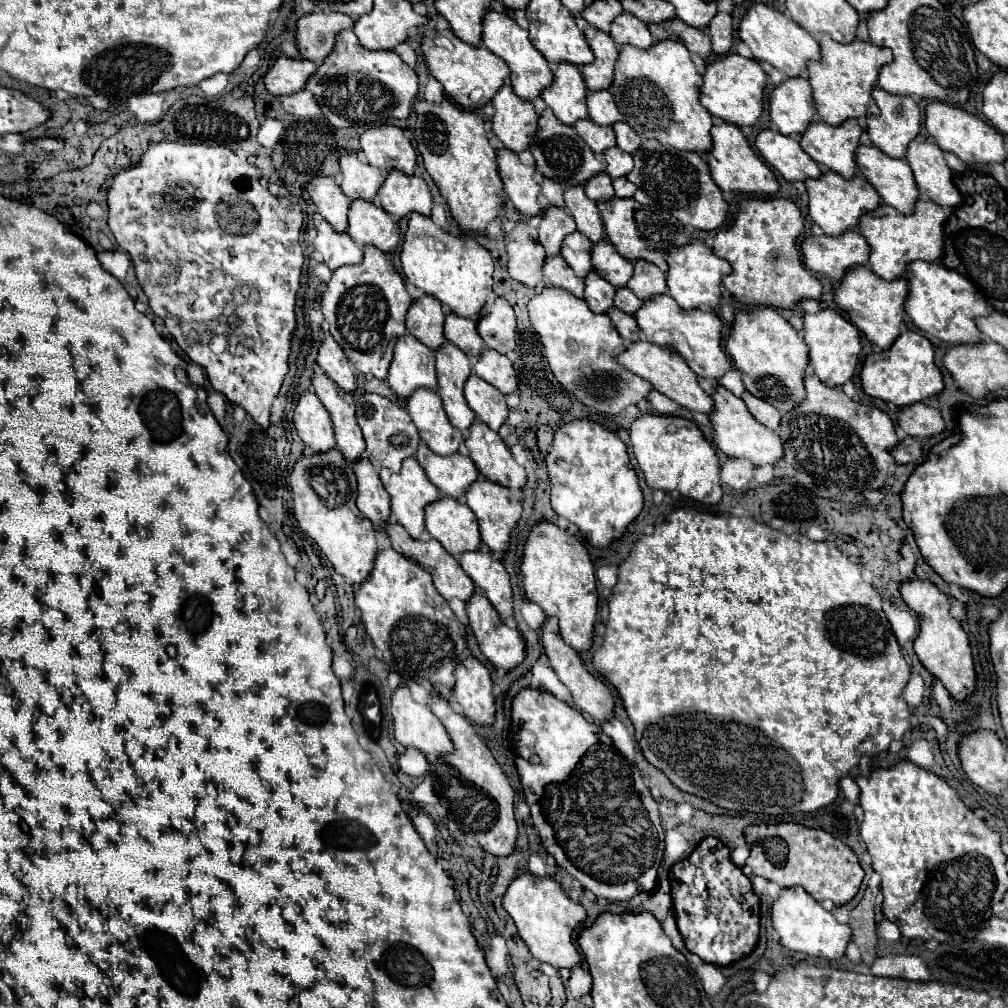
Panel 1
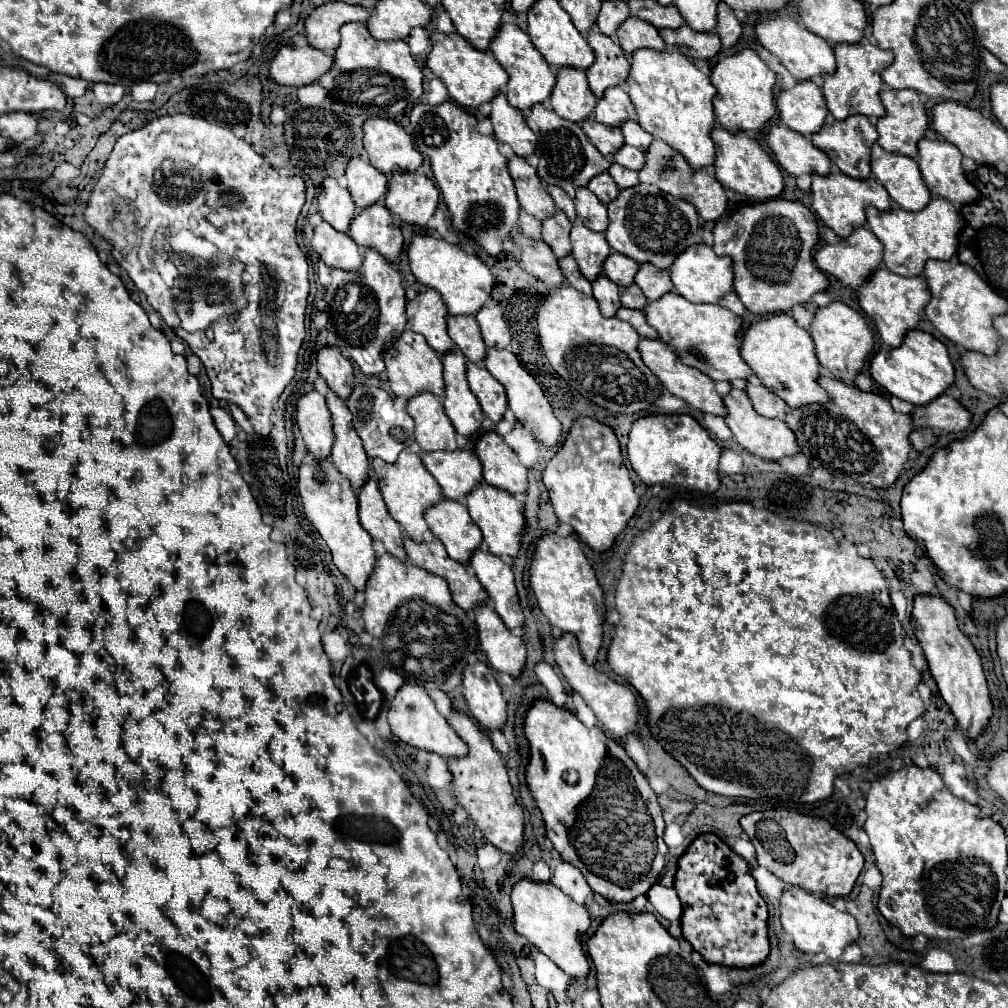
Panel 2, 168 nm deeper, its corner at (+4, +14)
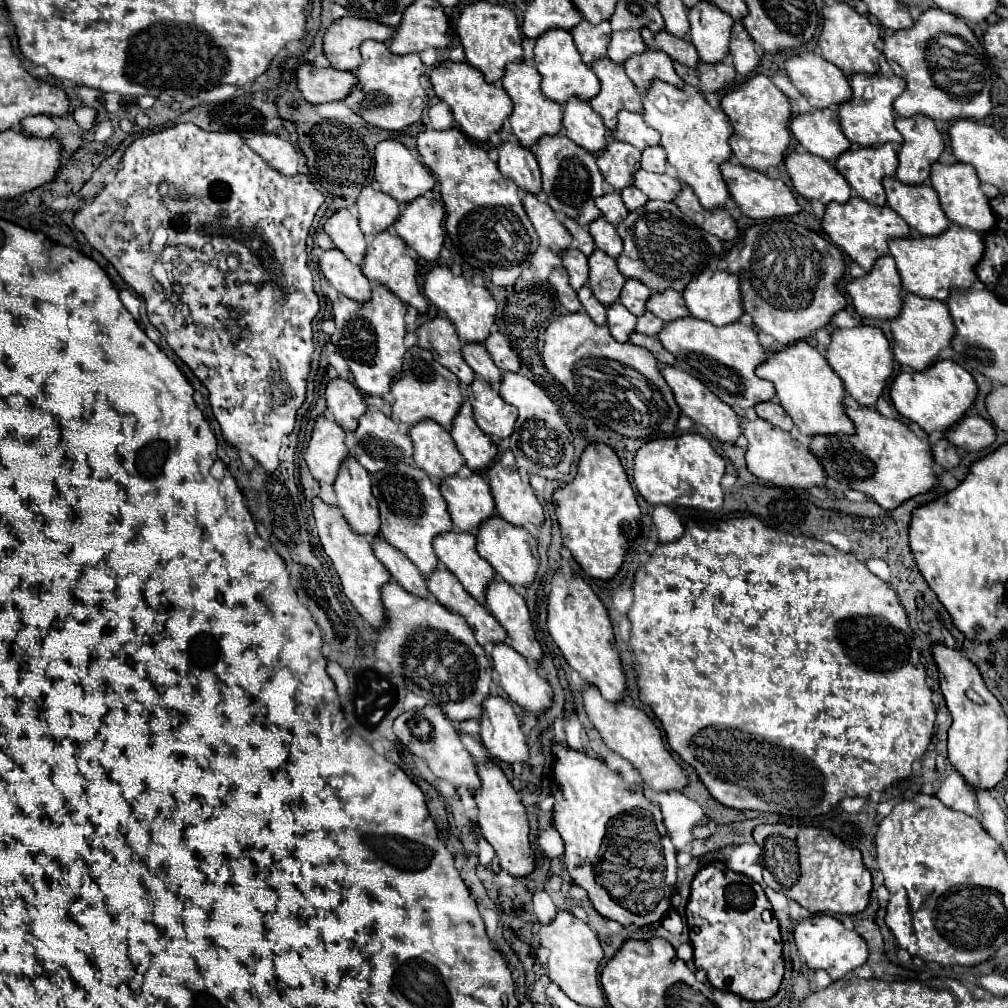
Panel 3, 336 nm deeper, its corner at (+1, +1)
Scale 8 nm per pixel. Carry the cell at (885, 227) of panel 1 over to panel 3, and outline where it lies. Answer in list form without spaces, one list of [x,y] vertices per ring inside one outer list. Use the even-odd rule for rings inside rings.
[[[951,223],[943,233],[935,235],[935,237],[919,237],[917,235],[917,237],[889,239],[889,253],[897,263],[897,271],[901,275],[903,289],[907,293],[915,293],[919,297],[945,301],[949,297],[951,287],[973,287],[973,283],[977,281],[975,265],[979,263],[979,257],[983,257],[983,241],[979,241],[979,233],[975,233],[973,229]]]

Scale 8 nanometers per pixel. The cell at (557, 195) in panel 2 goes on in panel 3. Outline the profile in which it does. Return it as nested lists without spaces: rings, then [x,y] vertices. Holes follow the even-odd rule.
[[[565,217],[563,225],[565,225],[565,229],[571,233],[573,241],[577,243],[575,247],[577,247],[581,253],[585,253],[585,255],[591,255],[591,253],[595,251],[593,239],[591,239],[591,235],[589,235],[589,231],[587,231],[585,227],[581,227],[581,225],[579,225],[575,219],[571,219],[571,217]]]

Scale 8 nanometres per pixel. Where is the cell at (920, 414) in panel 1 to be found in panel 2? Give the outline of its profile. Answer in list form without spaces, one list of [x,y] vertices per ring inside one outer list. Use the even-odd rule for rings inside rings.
[[[942,394],[930,404],[916,408],[912,420],[914,426],[938,428],[942,432],[964,432],[972,422],[972,414],[958,400]]]

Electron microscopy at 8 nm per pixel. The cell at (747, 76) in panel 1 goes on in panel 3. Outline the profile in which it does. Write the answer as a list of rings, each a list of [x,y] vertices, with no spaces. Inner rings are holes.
[[[755,75],[753,79],[741,83],[737,89],[729,91],[721,99],[721,109],[733,123],[733,137],[729,145],[733,149],[735,159],[757,171],[767,171],[767,167],[777,167],[777,163],[785,157],[785,149],[791,141],[789,135],[789,119],[791,119],[791,103],[789,99],[773,85],[767,75]]]

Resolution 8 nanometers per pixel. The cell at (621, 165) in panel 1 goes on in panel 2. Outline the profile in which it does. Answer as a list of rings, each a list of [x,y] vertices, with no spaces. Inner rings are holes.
[[[626,144],[624,148],[620,148],[620,152],[614,154],[614,162],[628,168],[628,170],[638,172],[644,166],[644,152]]]

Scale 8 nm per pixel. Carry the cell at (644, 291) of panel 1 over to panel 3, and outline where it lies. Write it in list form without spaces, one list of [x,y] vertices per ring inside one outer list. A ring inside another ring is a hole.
[[[665,289],[663,293],[653,293],[647,301],[647,309],[663,321],[671,321],[671,319],[689,315],[687,307],[683,305],[681,293],[675,289]]]

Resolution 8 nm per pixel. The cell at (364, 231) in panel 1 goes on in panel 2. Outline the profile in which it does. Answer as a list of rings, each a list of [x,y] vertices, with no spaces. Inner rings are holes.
[[[382,202],[372,204],[356,214],[350,226],[350,238],[360,248],[378,250],[384,258],[390,260],[390,264],[400,262],[404,238],[396,218],[388,212],[388,208],[384,208]]]

